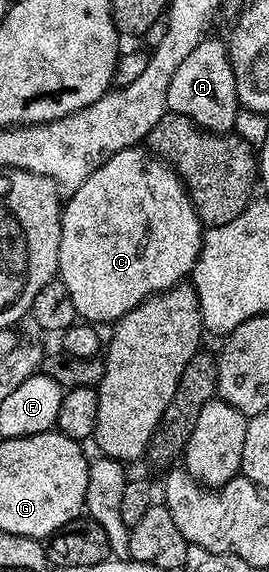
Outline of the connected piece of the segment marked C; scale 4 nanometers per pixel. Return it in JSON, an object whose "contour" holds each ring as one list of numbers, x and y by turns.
{"contour":[[146,146,126,147,109,157,77,190,70,192,68,199,62,208,58,278,69,289,75,310,84,320,95,325,114,324,150,295,180,286,186,280,183,278,196,270,204,224,178,171]]}

